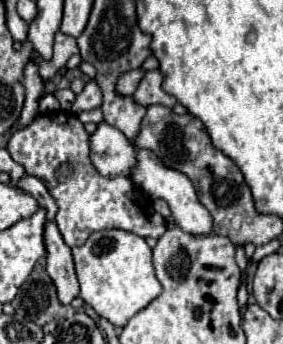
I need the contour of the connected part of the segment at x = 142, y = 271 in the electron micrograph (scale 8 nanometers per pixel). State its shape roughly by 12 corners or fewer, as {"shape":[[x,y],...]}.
{"shape":[[118,228],[72,248],[80,298],[114,326],[162,290]]}

